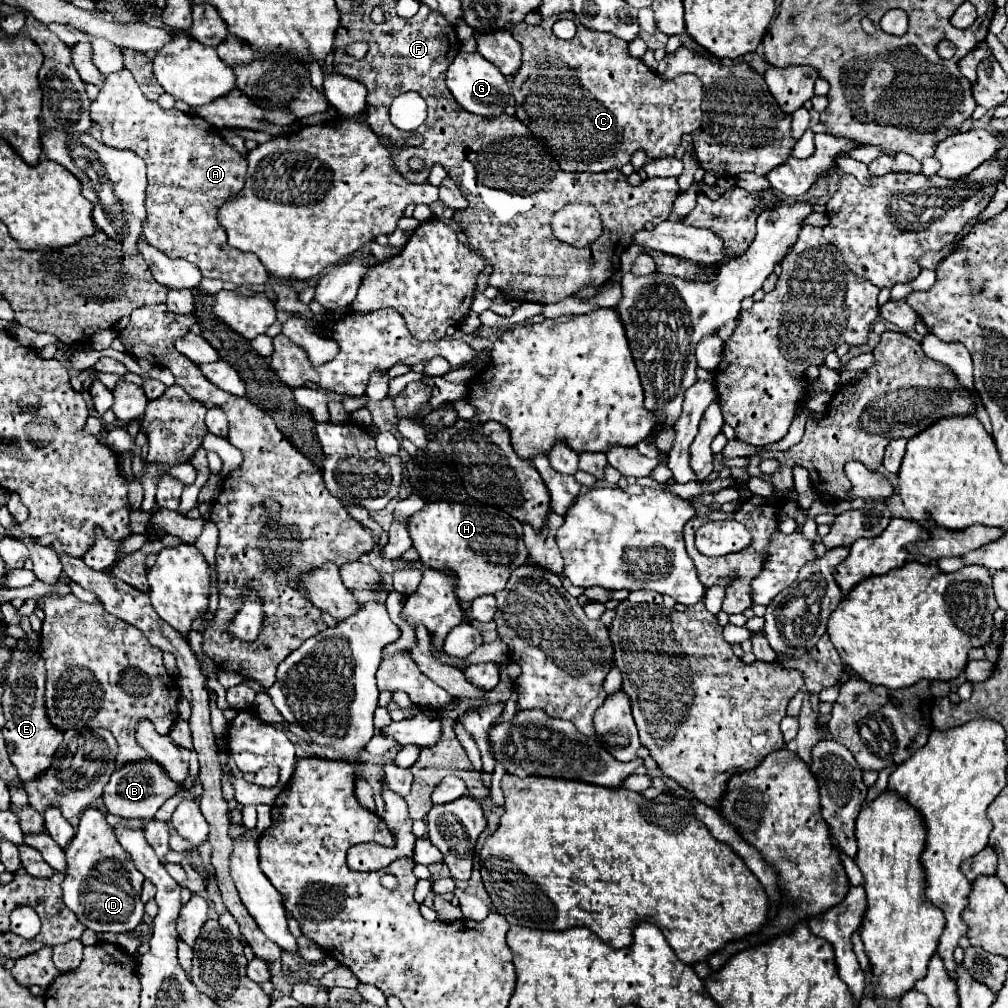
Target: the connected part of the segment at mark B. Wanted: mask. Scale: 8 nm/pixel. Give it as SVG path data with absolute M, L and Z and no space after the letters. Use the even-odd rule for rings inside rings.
M148 757L148 761L132 761L132 765L124 765L124 769L116 769L110 777L110 783L104 787L102 799L106 811L112 815L132 817L132 819L152 819L160 809L160 805L166 799L174 797L180 791L180 787L182 785L176 785L176 781L172 781L168 773L164 773L162 765L156 765Z

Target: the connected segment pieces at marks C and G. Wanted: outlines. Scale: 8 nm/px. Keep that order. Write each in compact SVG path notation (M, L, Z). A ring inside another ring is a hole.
M564 11L558 17L542 17L540 25L520 23L512 33L522 45L522 65L512 75L516 119L520 119L534 133L534 137L546 145L548 153L560 163L564 171L602 173L614 167L620 169L630 161L630 155L636 149L644 149L650 159L672 157L680 147L680 137L702 125L702 81L690 73L666 81L656 71L646 67L642 59L632 57L628 53L626 41L612 37L612 33L584 29L584 25L578 21L578 31L572 39L558 39L552 33L552 25L558 19L576 21L576 15L572 11Z
M464 51L458 53L446 71L446 85L454 95L454 99L460 103L462 109L480 117L494 117L504 113L510 93L510 87L508 83L504 85L504 79L506 77L498 71L498 67L486 61L480 53L464 53Z

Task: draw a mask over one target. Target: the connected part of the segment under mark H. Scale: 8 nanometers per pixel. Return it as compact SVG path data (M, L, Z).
M434 501L426 505L422 511L414 513L408 529L414 541L414 549L418 551L424 567L458 573L456 595L460 601L474 601L480 595L494 595L502 591L506 587L510 573L528 559L528 549L524 547L524 541L522 541L522 523L516 521L512 515L504 513L502 509L492 509L478 503L462 505L462 503Z

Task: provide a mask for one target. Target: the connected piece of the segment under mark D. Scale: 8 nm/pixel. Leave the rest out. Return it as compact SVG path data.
M88 807L80 815L76 835L66 849L66 861L68 871L62 883L64 903L88 929L96 933L122 933L142 923L144 903L140 901L140 893L144 875L132 865L132 857L116 841L116 833L100 809Z

